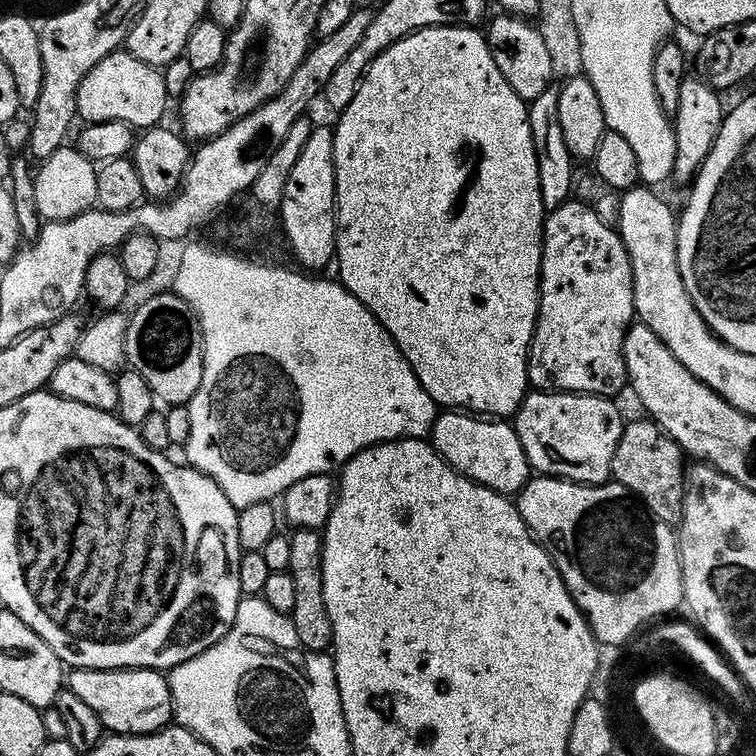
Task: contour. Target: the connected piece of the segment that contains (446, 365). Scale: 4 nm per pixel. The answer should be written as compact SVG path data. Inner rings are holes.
M438 24L434 28L423 28L412 32L406 38L394 42L394 46L387 48L366 70L364 81L358 86L358 94L346 106L344 112L339 113L337 124L334 124L332 137L334 138L334 170L336 171L336 255L334 257L334 268L340 271L339 283L343 284L345 290L354 294L362 306L374 314L374 318L390 334L390 338L402 350L406 362L414 370L418 382L422 382L422 390L430 394L430 398L441 409L444 410L467 410L472 414L483 414L488 418L512 418L520 408L524 397L530 391L528 382L528 349L533 347L536 335L536 315L540 305L540 259L544 249L544 217L546 209L542 202L542 190L538 186L538 158L534 150L534 142L530 134L530 122L528 121L528 104L502 78L502 70L494 63L494 54L490 54L487 35L479 27L461 26L459 24Z

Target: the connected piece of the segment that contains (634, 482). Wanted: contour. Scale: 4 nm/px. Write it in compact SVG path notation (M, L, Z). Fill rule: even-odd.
M651 419L631 420L625 423L612 459L611 479L626 486L632 495L657 520L675 525L682 514L684 482L686 479L685 453Z

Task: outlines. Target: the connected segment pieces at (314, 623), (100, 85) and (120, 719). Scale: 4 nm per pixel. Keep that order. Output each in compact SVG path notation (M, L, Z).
M297 528L288 536L290 562L288 573L294 578L294 610L290 619L299 647L305 653L327 653L332 647L332 623L326 614L326 598L322 594L322 546L321 533L315 528Z
M117 50L102 58L78 86L76 114L89 124L98 122L126 122L133 129L147 130L157 127L164 116L164 107L170 104L164 78L159 68L151 68L146 62L138 62L126 50Z
M74 668L67 673L66 687L98 714L112 734L145 736L169 727L174 720L168 677L155 668Z

